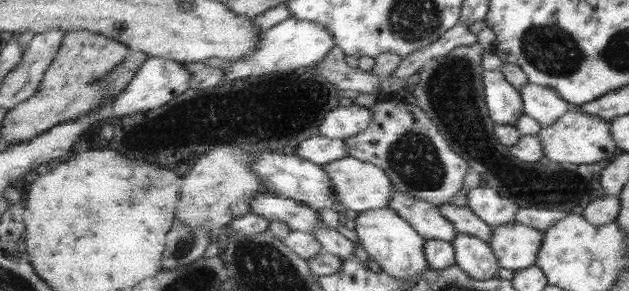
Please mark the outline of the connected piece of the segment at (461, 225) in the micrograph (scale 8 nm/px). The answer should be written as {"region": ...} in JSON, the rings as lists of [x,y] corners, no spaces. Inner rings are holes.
{"region":[[[453,202],[447,203],[435,206],[438,206],[439,211],[447,221],[453,223],[453,227],[458,233],[480,238],[483,242],[491,240],[493,229],[487,223],[477,218],[467,207],[459,208]]]}

